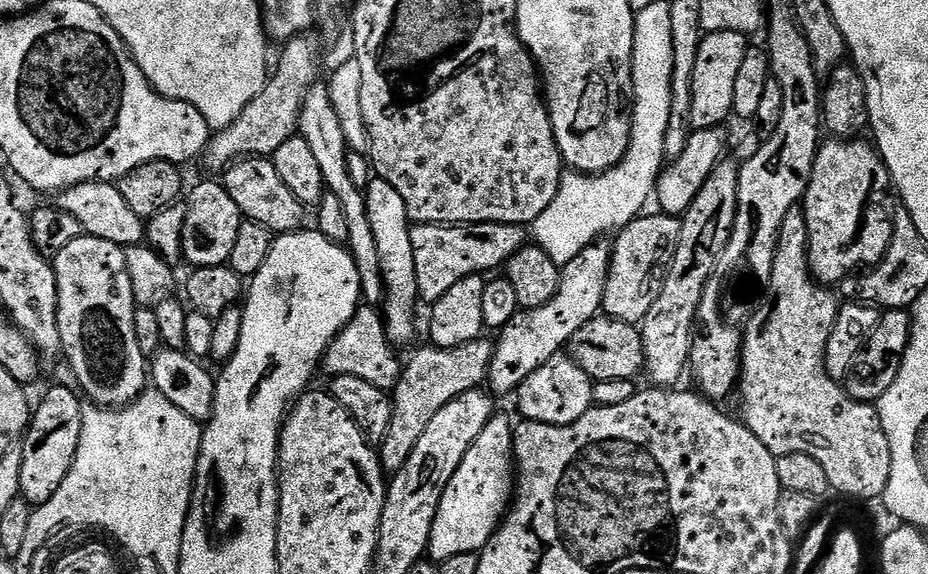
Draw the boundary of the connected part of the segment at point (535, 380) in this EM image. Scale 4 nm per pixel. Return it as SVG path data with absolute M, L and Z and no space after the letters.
M561 354L550 358L522 386L516 389L514 399L516 399L516 408L521 413L523 419L542 422L550 426L566 426L578 422L582 414L586 414L588 409L593 407L592 385L594 381L578 366L572 357L567 354Z

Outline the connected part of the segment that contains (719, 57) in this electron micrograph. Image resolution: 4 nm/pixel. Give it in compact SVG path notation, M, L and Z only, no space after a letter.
M710 32L700 41L698 58L692 71L692 126L718 128L727 116L733 115L734 82L738 70L742 70L742 58L746 58L750 47L749 37L743 32Z

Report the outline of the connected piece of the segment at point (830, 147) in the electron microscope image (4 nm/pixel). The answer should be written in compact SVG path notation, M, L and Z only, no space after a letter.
M860 138L825 139L816 152L814 170L810 174L810 182L804 192L802 207L806 218L806 226L808 227L808 267L812 269L812 274L817 281L825 286L836 286L839 280L846 279L855 268L861 267L860 269L863 269L865 266L874 266L886 254L886 250L892 241L892 221L894 216L891 211L888 213L888 192L890 193L888 167L884 164L884 159L880 157L880 153L876 151L875 147L871 143L863 144L862 141L863 139Z

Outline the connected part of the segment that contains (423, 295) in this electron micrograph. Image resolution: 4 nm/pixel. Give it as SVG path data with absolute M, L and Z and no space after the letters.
M412 224L410 246L414 250L420 300L431 306L462 278L488 274L499 264L507 265L508 259L525 247L524 232L515 224Z

